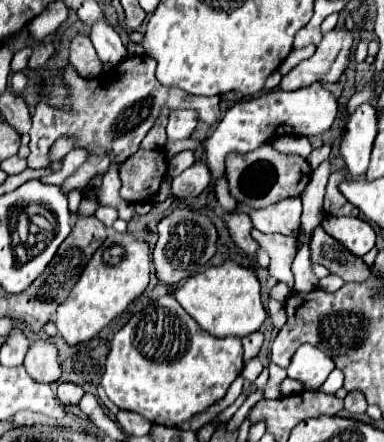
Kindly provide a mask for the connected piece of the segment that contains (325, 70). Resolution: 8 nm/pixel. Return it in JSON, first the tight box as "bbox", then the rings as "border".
{"bbox":[279,29,353,91],"border":[[[347,29],[329,31],[327,35],[323,35],[323,41],[317,45],[315,55],[301,61],[287,75],[283,75],[279,87],[287,91],[295,91],[315,81],[321,83],[337,81],[347,67],[351,41],[353,37]]]}

